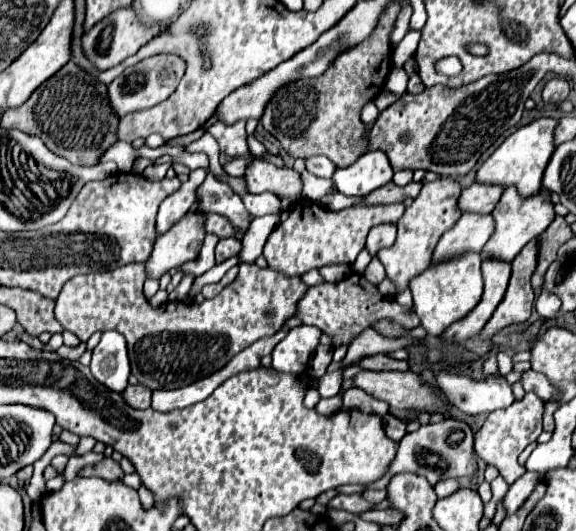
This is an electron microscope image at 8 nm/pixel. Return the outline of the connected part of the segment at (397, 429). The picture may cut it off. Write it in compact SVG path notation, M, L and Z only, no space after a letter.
M387 414L384 418L386 435L395 442L400 441L406 433L408 422Z

